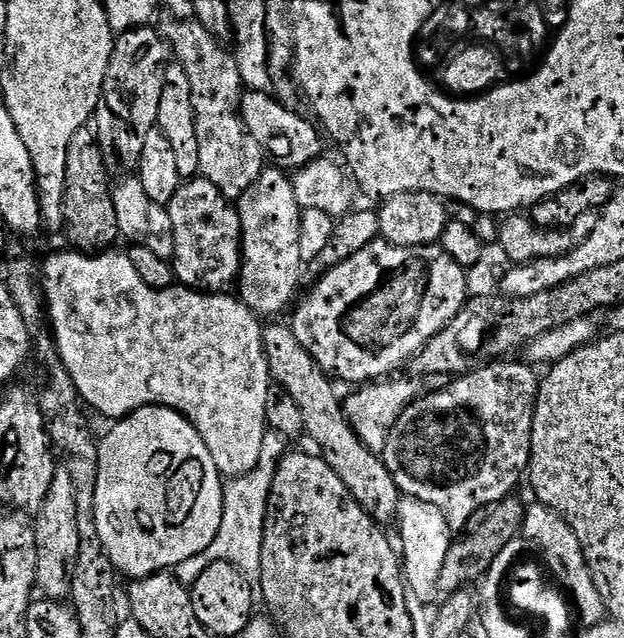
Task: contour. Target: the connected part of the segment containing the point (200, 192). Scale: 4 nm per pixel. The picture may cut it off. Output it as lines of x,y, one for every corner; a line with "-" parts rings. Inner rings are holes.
199,175
193,179
183,180
182,186
172,195
168,212
172,219
174,236
173,272
179,286
197,289
199,293
221,294
235,284
242,268
242,215
220,190
212,187
205,177

